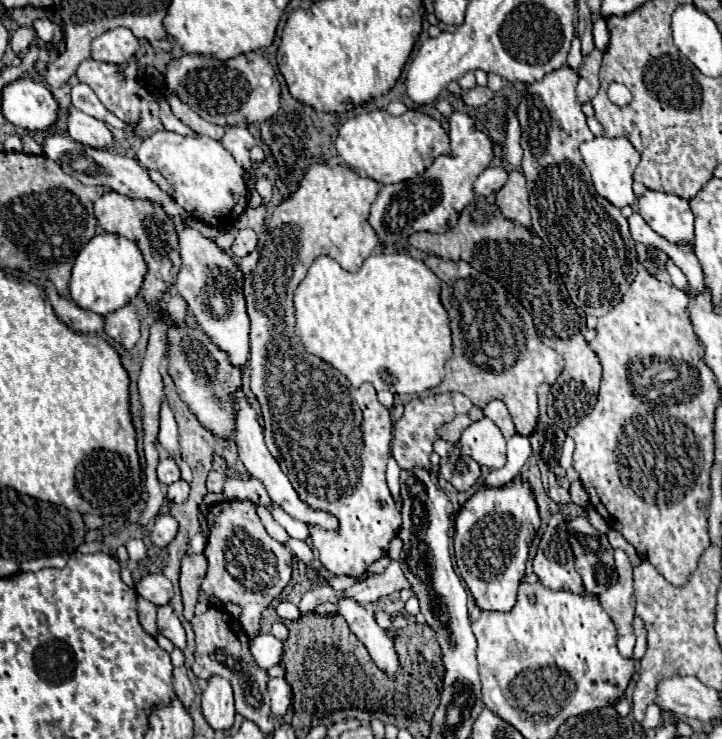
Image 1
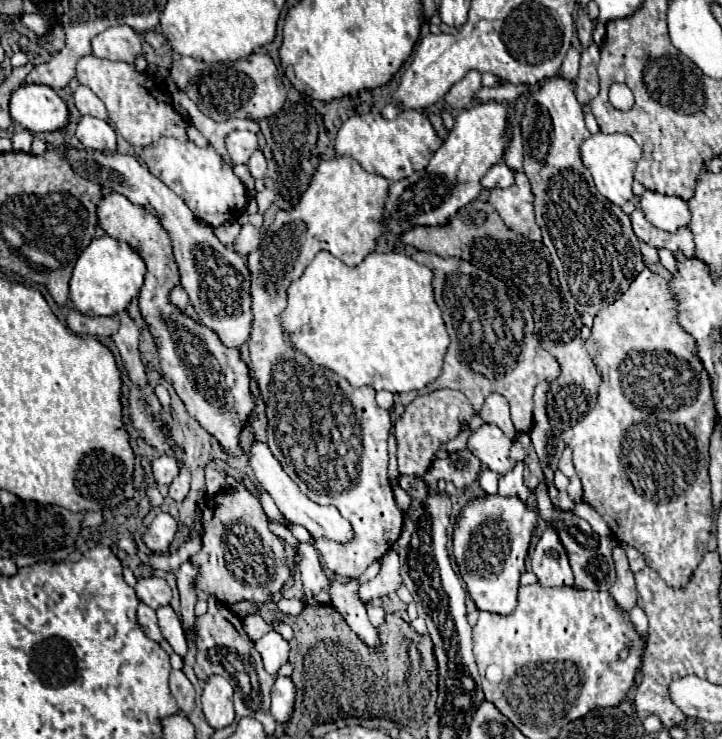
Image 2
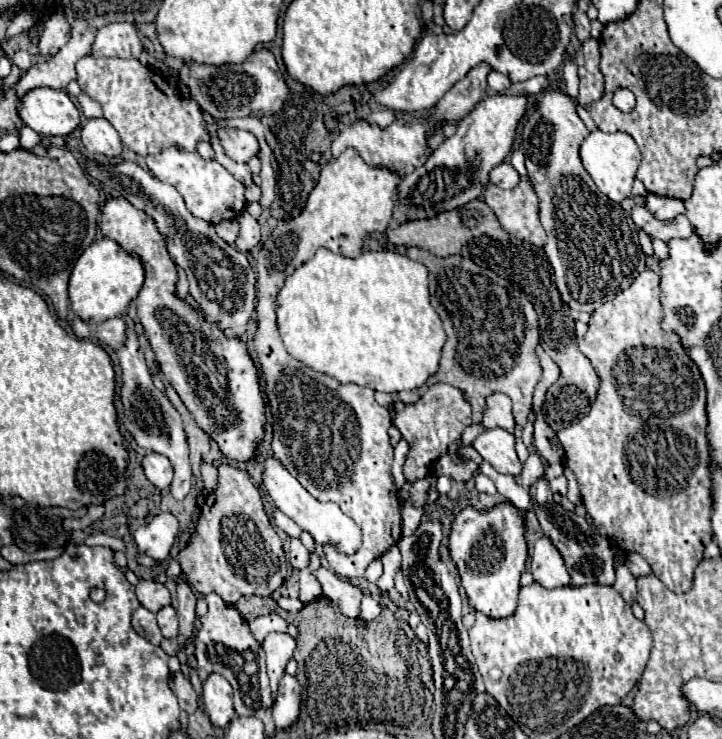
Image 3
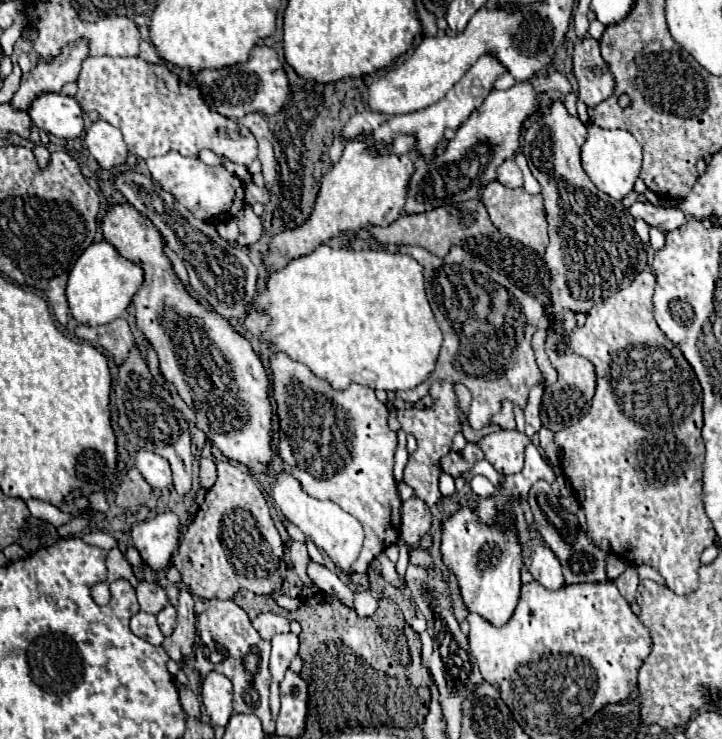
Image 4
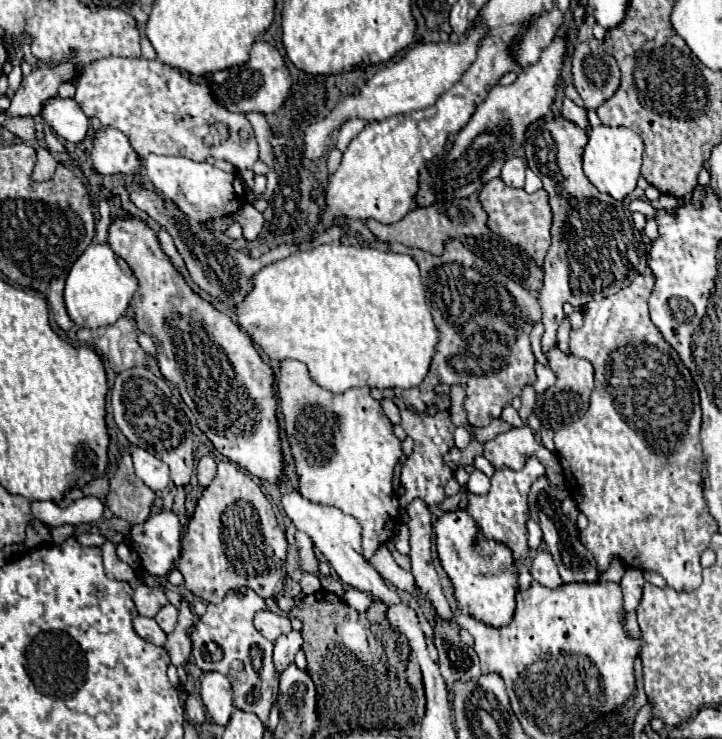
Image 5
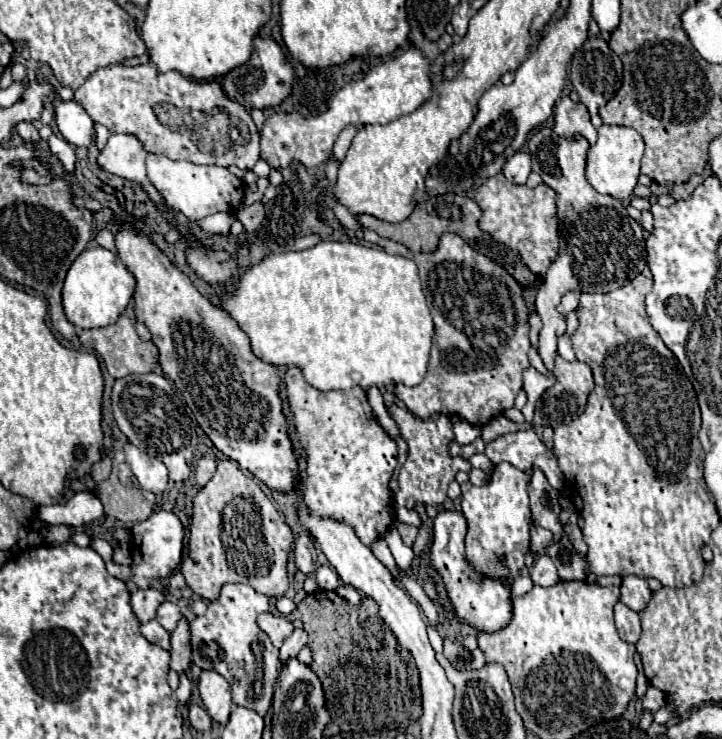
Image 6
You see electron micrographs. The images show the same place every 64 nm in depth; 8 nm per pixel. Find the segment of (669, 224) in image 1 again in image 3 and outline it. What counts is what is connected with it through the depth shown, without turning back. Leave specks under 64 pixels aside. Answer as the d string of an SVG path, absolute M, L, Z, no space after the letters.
M646 194L646 206L660 220L672 220L676 214L684 212L684 202L682 200L656 196L656 194Z

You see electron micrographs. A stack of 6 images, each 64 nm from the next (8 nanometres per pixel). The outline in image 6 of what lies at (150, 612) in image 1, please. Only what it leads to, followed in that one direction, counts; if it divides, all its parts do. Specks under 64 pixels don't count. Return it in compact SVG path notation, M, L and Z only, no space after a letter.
M150 620L146 624L140 624L140 632L144 634L144 638L152 644L158 644L162 646L164 650L170 650L170 634L156 622L156 620Z

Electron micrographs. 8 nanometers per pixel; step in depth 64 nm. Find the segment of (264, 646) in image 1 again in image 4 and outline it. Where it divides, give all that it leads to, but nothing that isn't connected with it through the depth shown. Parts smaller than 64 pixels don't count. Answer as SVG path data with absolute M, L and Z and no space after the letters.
M276 634L272 638L272 656L270 656L270 672L272 672L272 684L270 684L270 710L272 718L276 721L280 712L280 694L278 684L284 678L284 672L288 670L292 658L298 654L298 636L288 634Z

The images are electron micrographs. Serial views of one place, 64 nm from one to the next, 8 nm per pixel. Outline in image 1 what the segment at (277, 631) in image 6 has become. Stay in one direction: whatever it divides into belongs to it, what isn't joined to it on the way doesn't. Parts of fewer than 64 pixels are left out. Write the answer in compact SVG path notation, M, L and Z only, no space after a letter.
M224 500L208 508L208 542L204 556L208 560L208 570L202 580L202 590L208 596L220 598L224 604L240 604L242 616L240 624L250 638L260 634L260 612L268 606L280 590L290 582L292 576L292 552L268 536L258 514L256 504L250 500Z

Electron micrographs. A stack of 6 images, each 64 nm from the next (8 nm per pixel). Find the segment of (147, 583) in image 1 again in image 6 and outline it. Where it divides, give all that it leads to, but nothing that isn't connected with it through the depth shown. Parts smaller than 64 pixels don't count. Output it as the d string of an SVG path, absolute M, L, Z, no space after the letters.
M148 588L148 590L136 590L132 592L130 596L130 606L132 606L132 612L136 614L138 622L148 622L156 616L156 610L158 606L164 602L164 594L154 590L154 588Z

